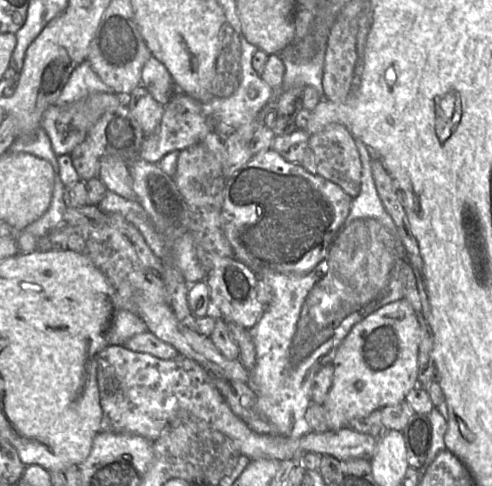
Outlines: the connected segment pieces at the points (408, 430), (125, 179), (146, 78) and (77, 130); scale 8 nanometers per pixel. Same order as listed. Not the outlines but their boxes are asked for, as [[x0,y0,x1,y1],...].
[[402,414,432,470],[99,155,136,201],[142,56,175,105],[41,92,128,156]]

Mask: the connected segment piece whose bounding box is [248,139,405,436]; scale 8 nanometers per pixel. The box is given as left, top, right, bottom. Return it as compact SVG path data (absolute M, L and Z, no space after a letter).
M360 139L355 141L362 161L361 192L353 199L350 213L326 257L307 273L273 271L258 275L272 287L274 297L255 327L250 329L256 348L256 364L249 372L248 385L257 395L259 413L274 427L272 434L289 436L292 430L293 435L303 436L311 431L305 415L311 402L312 381L318 370L323 365L332 363L339 346L356 324L383 306L405 299L398 295L404 246L377 191L371 169L375 154Z

